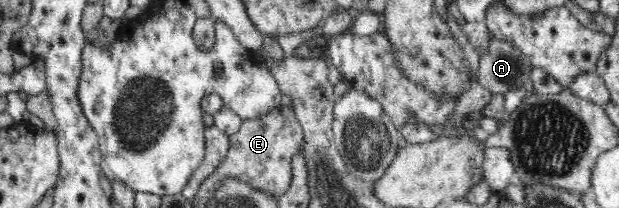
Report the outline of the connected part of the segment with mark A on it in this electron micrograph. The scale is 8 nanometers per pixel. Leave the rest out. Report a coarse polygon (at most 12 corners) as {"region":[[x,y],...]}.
{"region":[[489,34],[476,81],[489,92],[530,86],[534,66]]}

